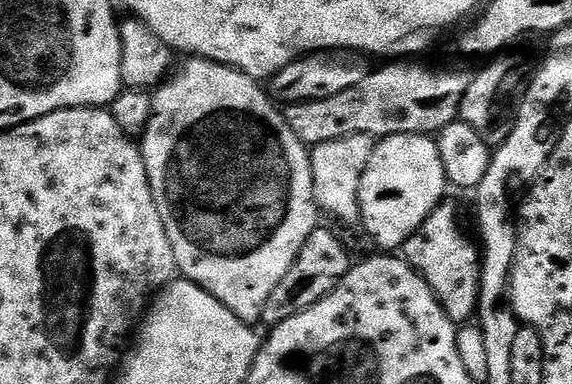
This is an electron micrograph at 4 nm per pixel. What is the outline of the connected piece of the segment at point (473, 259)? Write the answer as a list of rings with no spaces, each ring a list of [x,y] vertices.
[[[441,202],[422,222],[422,226],[407,240],[402,249],[403,259],[427,282],[438,302],[446,310],[453,324],[467,324],[476,316],[480,297],[481,249],[464,233],[456,208],[449,202]]]

